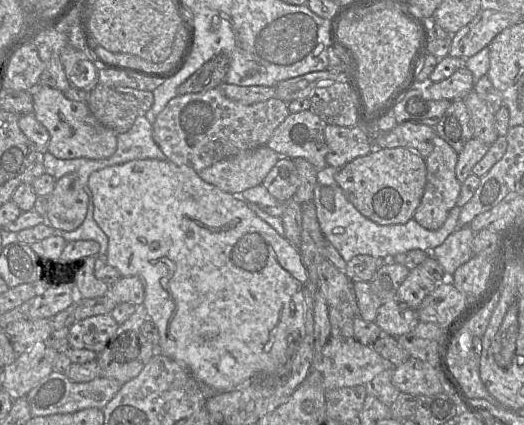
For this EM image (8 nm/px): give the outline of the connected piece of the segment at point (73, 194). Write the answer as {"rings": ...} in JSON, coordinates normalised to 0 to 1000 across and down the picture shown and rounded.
{"rings":[[[132,407],[107,426],[90,464],[86,515],[101,539],[141,544],[160,522],[166,489],[168,461],[151,416]]]}

